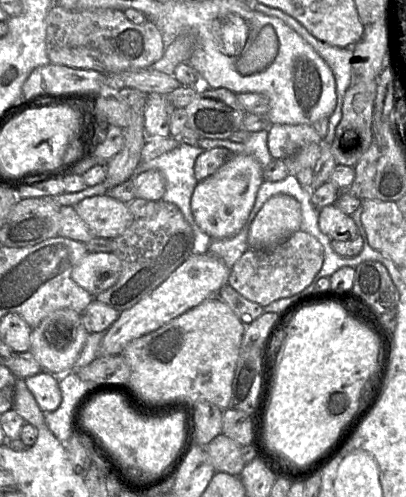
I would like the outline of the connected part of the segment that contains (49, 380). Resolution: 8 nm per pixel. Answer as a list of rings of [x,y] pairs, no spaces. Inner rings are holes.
[[[43,370],[24,380],[44,413],[55,411],[59,407],[62,401],[59,377]]]

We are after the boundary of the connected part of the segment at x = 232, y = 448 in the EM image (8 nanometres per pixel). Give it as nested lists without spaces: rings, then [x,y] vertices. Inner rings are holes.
[[[219,434],[205,446],[205,450],[216,472],[241,475],[246,464],[241,455],[241,446],[231,438]]]

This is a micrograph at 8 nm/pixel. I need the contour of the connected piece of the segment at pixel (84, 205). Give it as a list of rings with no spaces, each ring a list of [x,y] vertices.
[[[108,194],[86,197],[73,207],[94,236],[107,239],[121,235],[135,219],[128,204]]]

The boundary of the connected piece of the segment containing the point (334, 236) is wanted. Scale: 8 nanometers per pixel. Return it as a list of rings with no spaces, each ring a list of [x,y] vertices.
[[[328,205],[319,210],[320,231],[331,240],[353,241],[360,234],[351,216],[343,213],[336,205]]]

